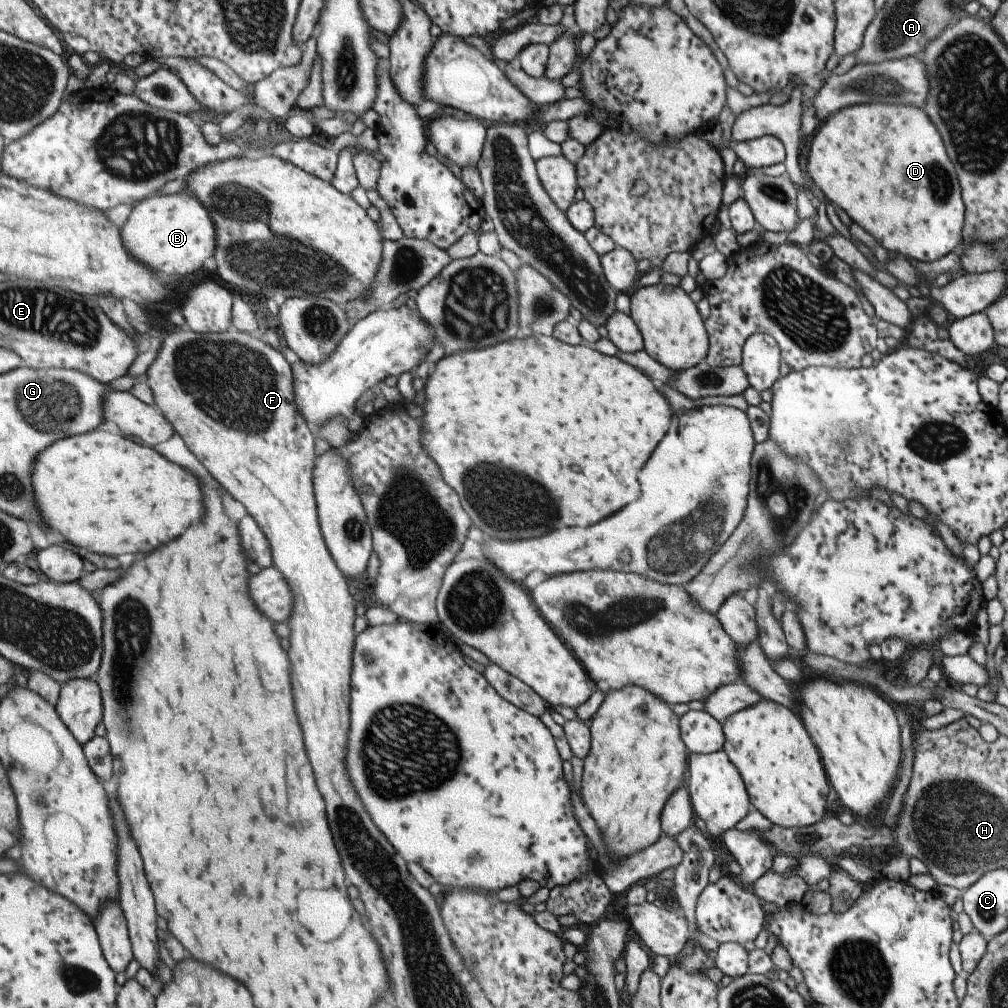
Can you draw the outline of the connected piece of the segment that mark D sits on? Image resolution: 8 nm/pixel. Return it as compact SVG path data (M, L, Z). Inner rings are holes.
M866 102L846 106L845 108L841 107L823 120L821 126L817 128L817 132L815 132L815 136L811 140L809 152L807 152L805 168L813 184L819 188L825 200L835 207L839 206L849 216L852 222L861 226L887 252L907 256L907 258L913 258L917 262L931 262L931 260L937 260L937 258L953 252L955 246L962 242L961 229L964 223L965 213L958 178L956 177L954 166L951 164L945 148L943 148L943 142L939 138L939 132L929 122L929 118L925 116L925 113L921 112L921 109L917 107L911 108L911 106L885 104L882 102Z

